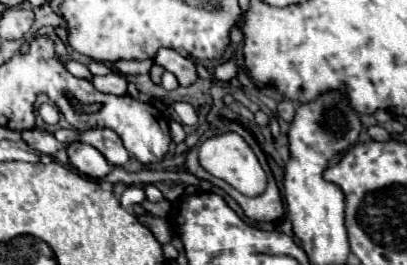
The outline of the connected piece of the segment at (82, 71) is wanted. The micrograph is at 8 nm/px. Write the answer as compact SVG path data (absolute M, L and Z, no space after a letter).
M63 58L61 62L63 62L63 66L65 66L73 76L77 76L77 78L87 78L87 80L89 80L89 78L93 76L85 64L79 64L79 62L69 60L69 58Z

